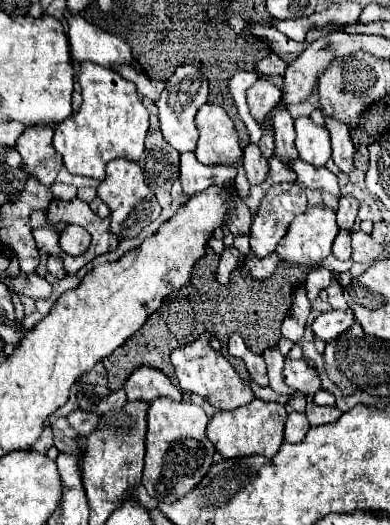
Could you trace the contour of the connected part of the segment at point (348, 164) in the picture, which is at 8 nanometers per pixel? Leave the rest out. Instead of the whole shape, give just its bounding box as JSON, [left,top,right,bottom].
[326,117,356,175]

